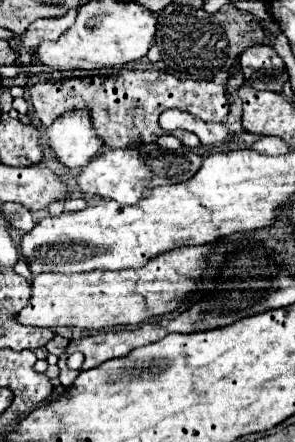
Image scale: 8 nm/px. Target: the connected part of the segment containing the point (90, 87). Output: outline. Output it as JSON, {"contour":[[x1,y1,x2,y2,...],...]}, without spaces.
{"contour":[[121,70,117,76,93,76,93,78,71,78,65,82,45,82,35,84,29,88,29,98,35,108,37,118,43,126,51,126,59,116,65,112,77,110,77,108,89,108,93,112,93,126,99,134,99,138,109,148,123,148,131,142,155,142,165,132,159,126,159,114,169,109,185,110,205,122,223,122,223,118,229,112,229,100,225,86,207,82,207,80,179,80,167,72,159,70]]}

